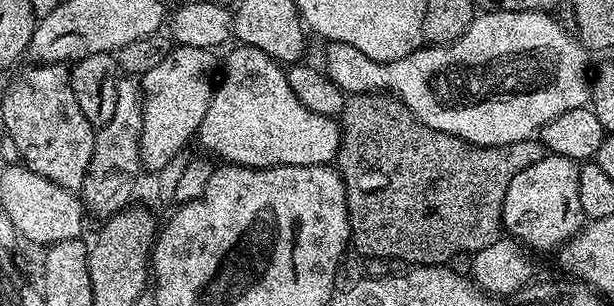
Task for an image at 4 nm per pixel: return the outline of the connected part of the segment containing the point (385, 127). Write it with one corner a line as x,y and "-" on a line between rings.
382,92
378,94
352,94
343,103
341,115
341,129
339,132
339,156
337,169
339,177
343,180
345,196
347,197
347,219
351,225
351,242
367,258
400,258
403,262
411,262
415,266
441,266
450,263
450,258
458,254
474,255
475,251
493,244
501,237
503,225
503,205
505,204
505,192
509,192
509,184
513,184
513,176
517,172
525,172
529,164
537,164
544,156
543,143
538,137
517,140
513,144
501,144
500,146
478,146
472,142
461,140
449,132
441,132
421,124
413,112
404,102

